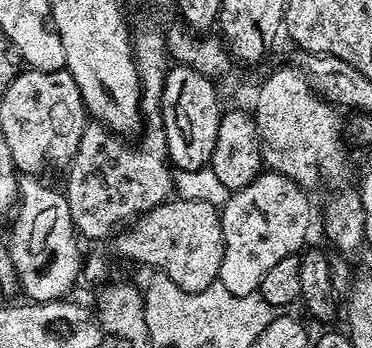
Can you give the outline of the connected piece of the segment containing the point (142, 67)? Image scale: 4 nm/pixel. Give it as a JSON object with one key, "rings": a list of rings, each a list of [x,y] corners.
{"rings":[[[143,28],[140,32],[134,33],[131,49],[135,55],[135,65],[139,75],[139,107],[145,125],[138,137],[139,144],[131,145],[131,142],[124,137],[110,132],[104,124],[89,122],[83,128],[81,146],[77,146],[77,154],[73,154],[70,164],[65,169],[67,175],[65,195],[69,202],[69,214],[75,223],[76,233],[83,238],[88,236],[91,240],[106,241],[114,237],[115,233],[124,226],[166,202],[173,192],[173,168],[167,158],[167,143],[161,114],[161,94],[165,90],[165,78],[169,67],[166,35],[162,31],[159,33],[155,28]]]}

